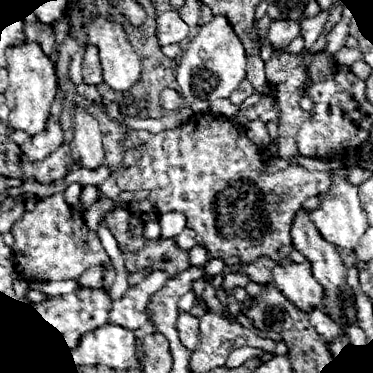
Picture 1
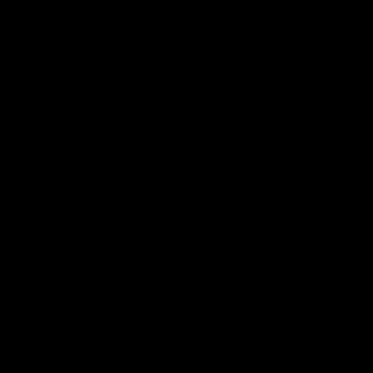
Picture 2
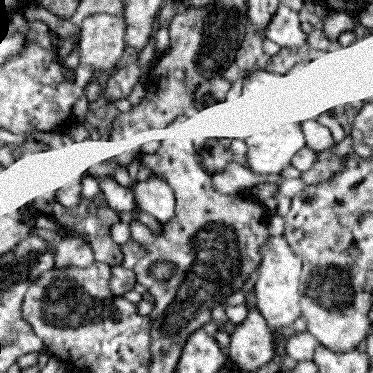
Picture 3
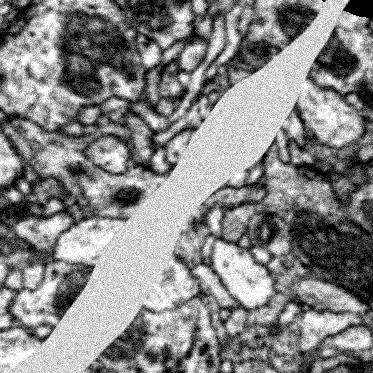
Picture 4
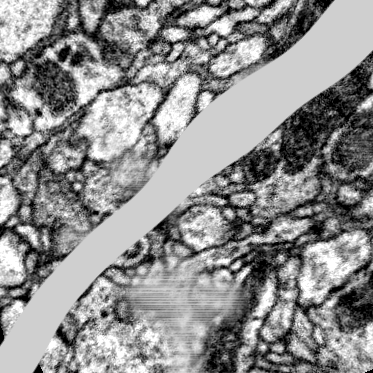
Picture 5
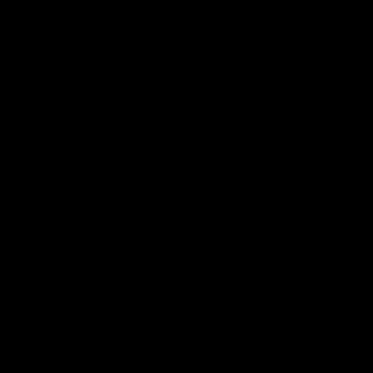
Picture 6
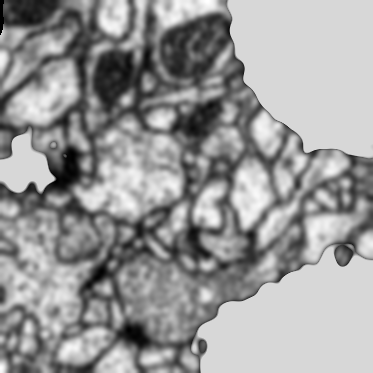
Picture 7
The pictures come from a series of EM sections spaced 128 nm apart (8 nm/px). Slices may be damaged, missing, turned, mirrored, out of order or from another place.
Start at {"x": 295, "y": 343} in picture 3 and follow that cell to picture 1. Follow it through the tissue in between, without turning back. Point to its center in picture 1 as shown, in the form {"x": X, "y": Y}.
{"x": 370, "y": 245}

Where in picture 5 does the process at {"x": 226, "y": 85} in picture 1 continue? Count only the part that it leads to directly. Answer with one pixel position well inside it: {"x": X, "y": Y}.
{"x": 175, "y": 111}

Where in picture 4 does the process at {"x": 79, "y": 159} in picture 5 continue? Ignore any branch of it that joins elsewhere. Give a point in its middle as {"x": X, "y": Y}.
{"x": 43, "y": 234}

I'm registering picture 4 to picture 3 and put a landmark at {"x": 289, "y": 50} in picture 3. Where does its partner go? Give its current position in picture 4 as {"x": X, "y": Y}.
{"x": 302, "y": 322}

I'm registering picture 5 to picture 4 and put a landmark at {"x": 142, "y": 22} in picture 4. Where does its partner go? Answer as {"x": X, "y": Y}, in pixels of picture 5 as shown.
{"x": 200, "y": 352}

